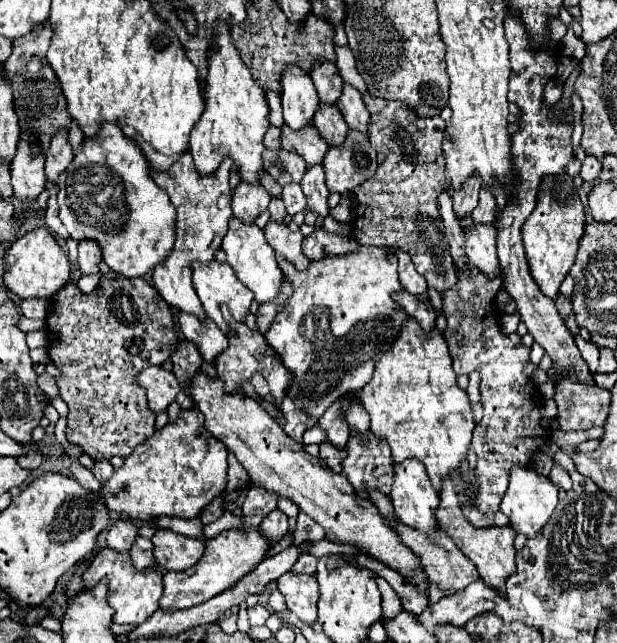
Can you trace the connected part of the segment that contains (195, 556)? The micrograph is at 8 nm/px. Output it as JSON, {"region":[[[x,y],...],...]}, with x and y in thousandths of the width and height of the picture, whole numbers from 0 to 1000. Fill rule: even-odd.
{"region":[[[253,824],[246,834],[250,871],[266,886],[301,886],[331,862],[331,843],[311,834],[295,834],[279,824]]]}

